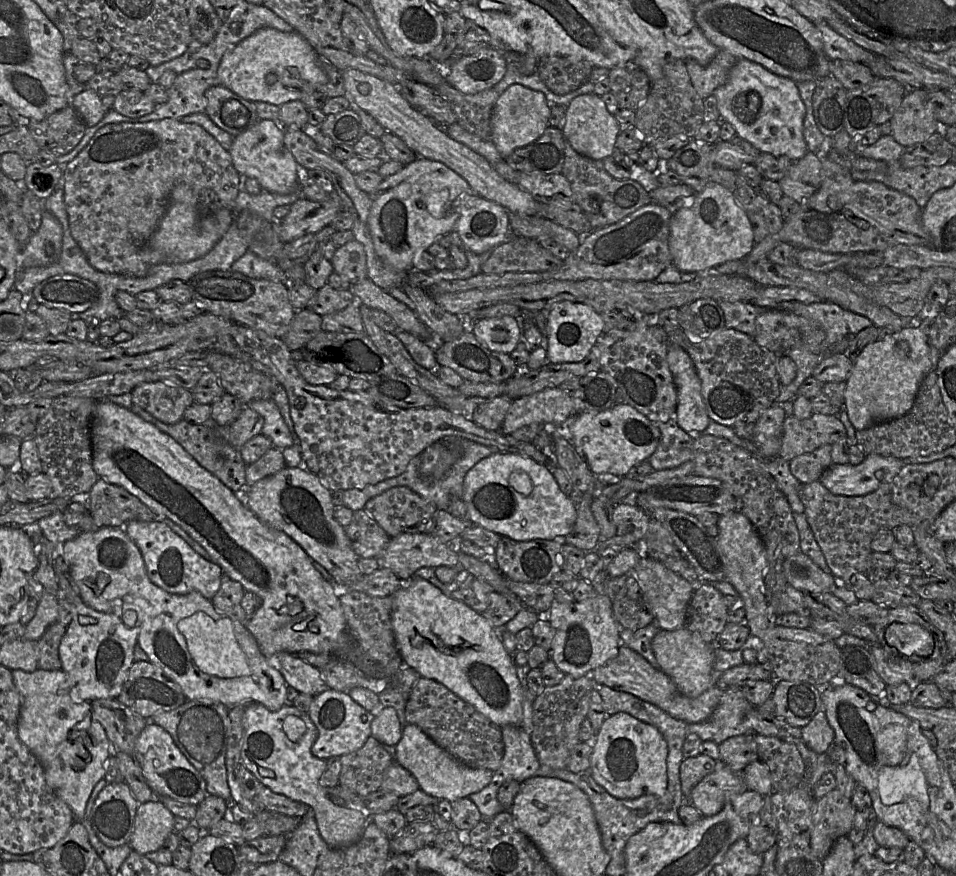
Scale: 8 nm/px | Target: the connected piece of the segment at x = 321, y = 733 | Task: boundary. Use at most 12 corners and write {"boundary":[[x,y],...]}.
{"boundary":[[328,689],[307,713],[316,758],[340,758],[371,737],[375,716]]}

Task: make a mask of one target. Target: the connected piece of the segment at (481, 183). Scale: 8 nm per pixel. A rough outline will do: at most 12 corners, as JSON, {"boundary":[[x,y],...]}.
{"boundary":[[342,71],[356,104],[419,157],[509,213],[539,202],[413,108],[399,86]]}

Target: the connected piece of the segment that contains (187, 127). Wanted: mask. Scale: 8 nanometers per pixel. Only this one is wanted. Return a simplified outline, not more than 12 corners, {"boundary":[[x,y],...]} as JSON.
{"boundary":[[111,123],[63,166],[70,233],[105,273],[185,183],[233,210],[241,176],[195,123]]}

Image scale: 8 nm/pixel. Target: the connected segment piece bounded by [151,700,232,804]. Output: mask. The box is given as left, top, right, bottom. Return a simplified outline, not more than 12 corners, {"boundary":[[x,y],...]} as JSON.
{"boundary":[[187,700],[151,721],[232,804],[226,705]]}

